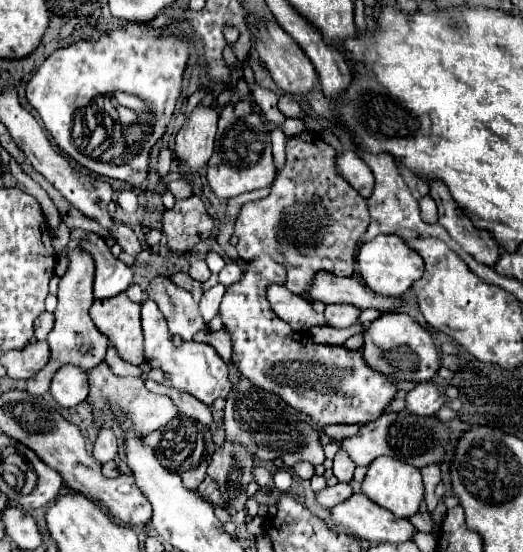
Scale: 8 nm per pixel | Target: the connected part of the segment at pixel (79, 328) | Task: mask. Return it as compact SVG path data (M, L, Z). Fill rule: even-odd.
M72 250L68 254L70 266L68 272L60 278L58 284L58 306L56 306L56 324L48 334L48 344L50 344L50 360L48 364L30 380L26 380L26 392L32 396L44 396L50 388L50 380L52 376L66 364L78 366L82 370L94 368L98 362L104 360L106 354L106 336L94 326L88 310L94 302L94 294L92 294L92 280L94 280L94 262L90 258L90 254L82 252L82 250Z

